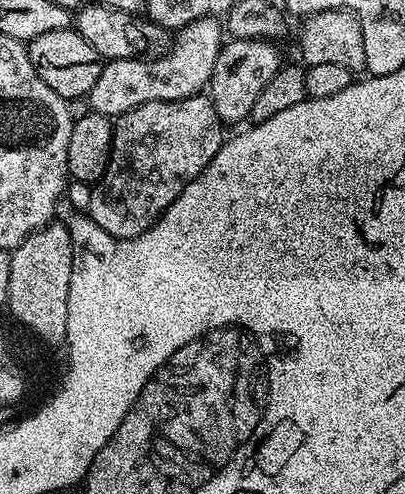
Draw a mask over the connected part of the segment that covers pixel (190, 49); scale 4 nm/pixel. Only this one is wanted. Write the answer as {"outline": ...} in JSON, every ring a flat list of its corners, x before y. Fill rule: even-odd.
{"outline":[[216,18,196,19,176,32,175,42,168,53,154,63,144,58,110,59,99,73,99,81,89,90,87,103,98,115,116,117,143,105,147,101,175,101,202,94,208,88,209,78,215,69,215,57,223,46,221,27]]}

